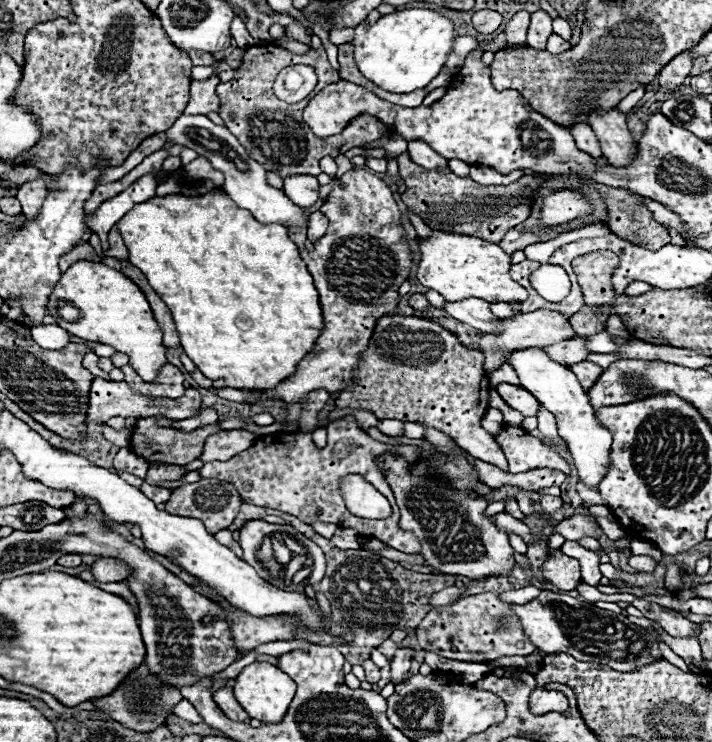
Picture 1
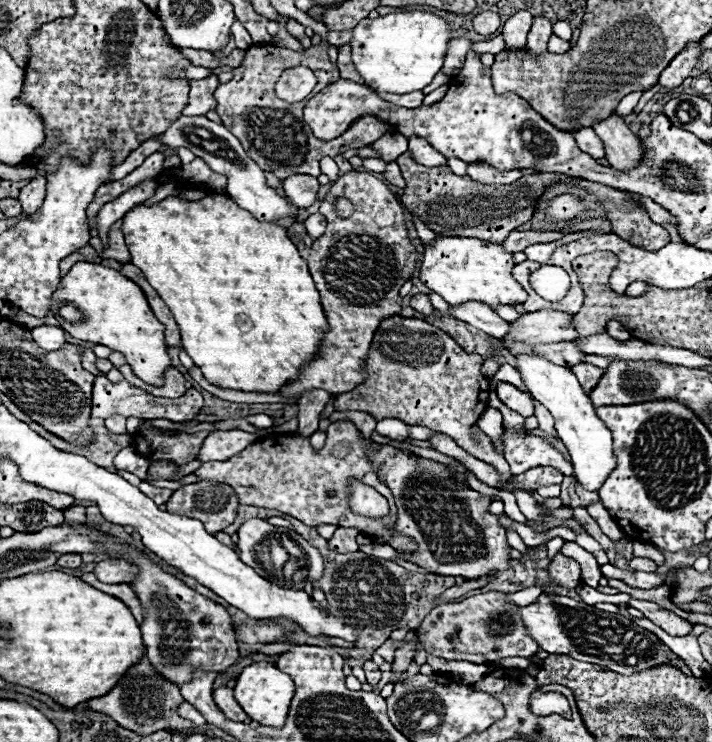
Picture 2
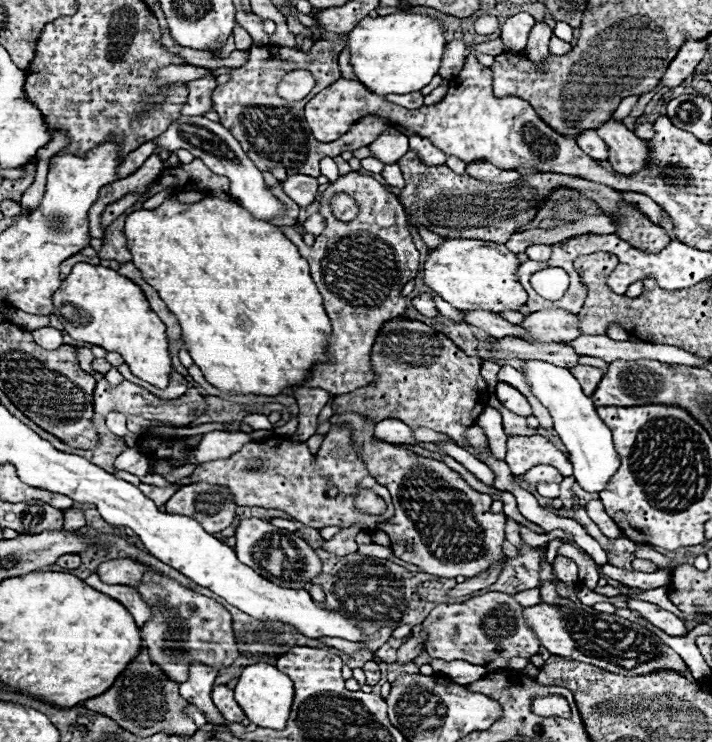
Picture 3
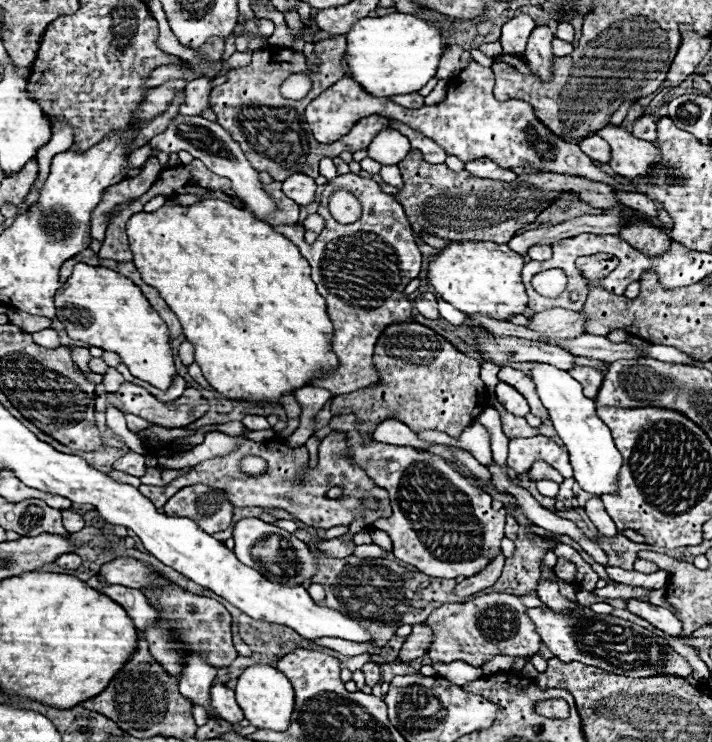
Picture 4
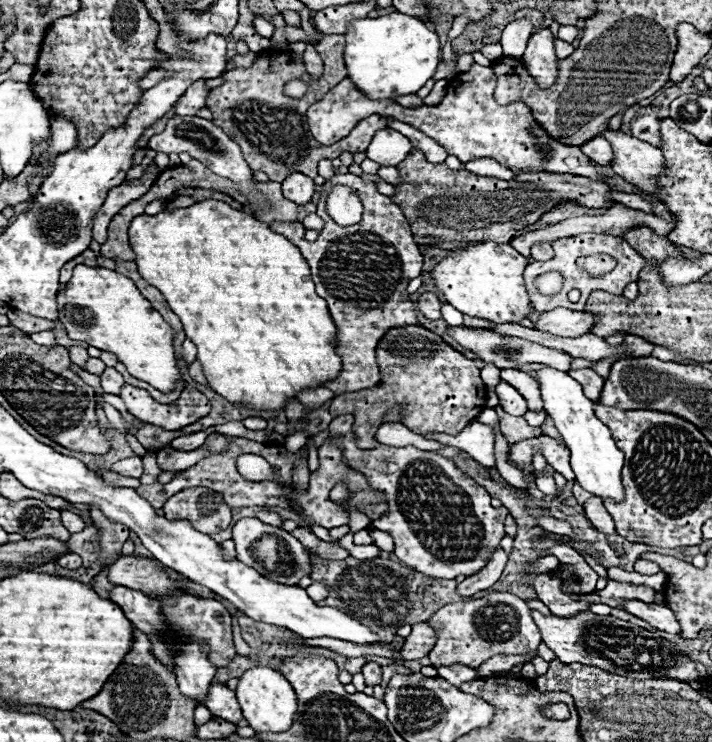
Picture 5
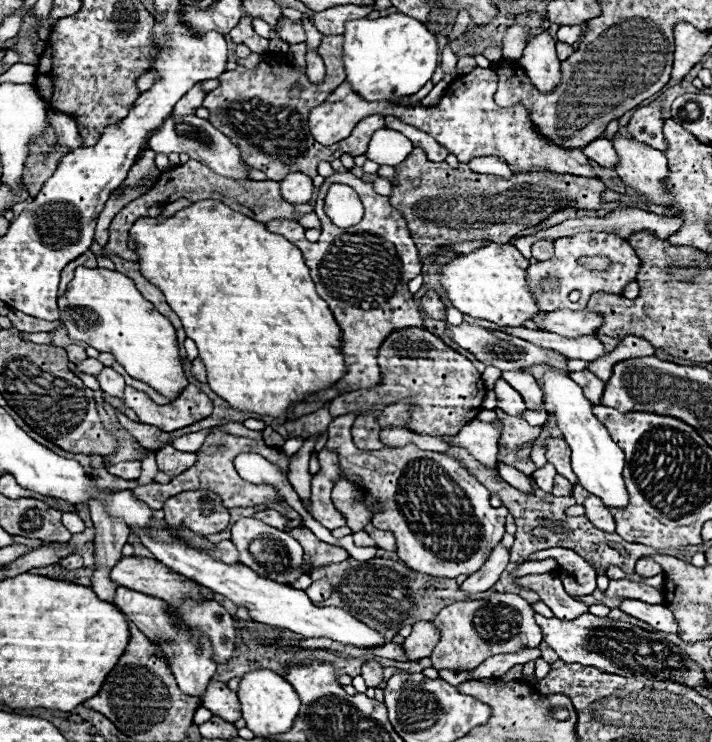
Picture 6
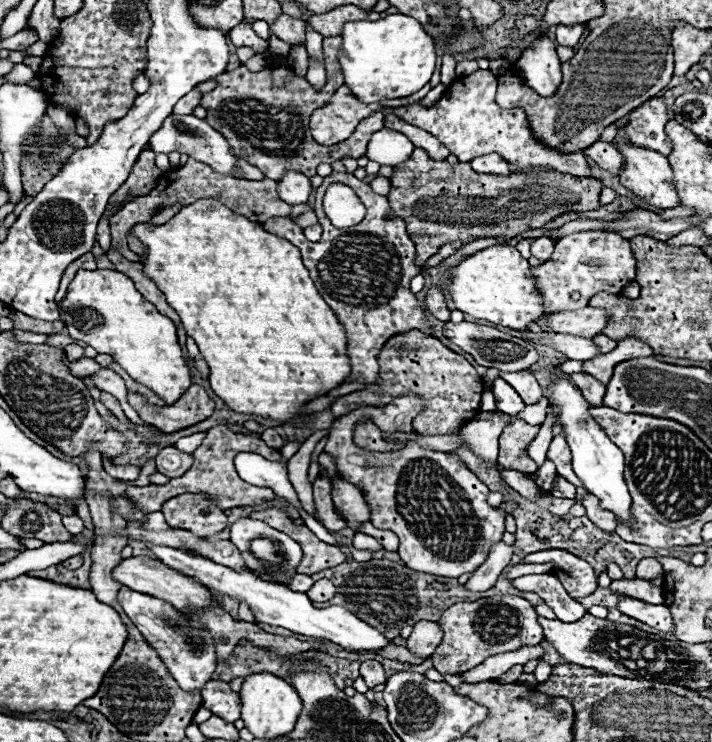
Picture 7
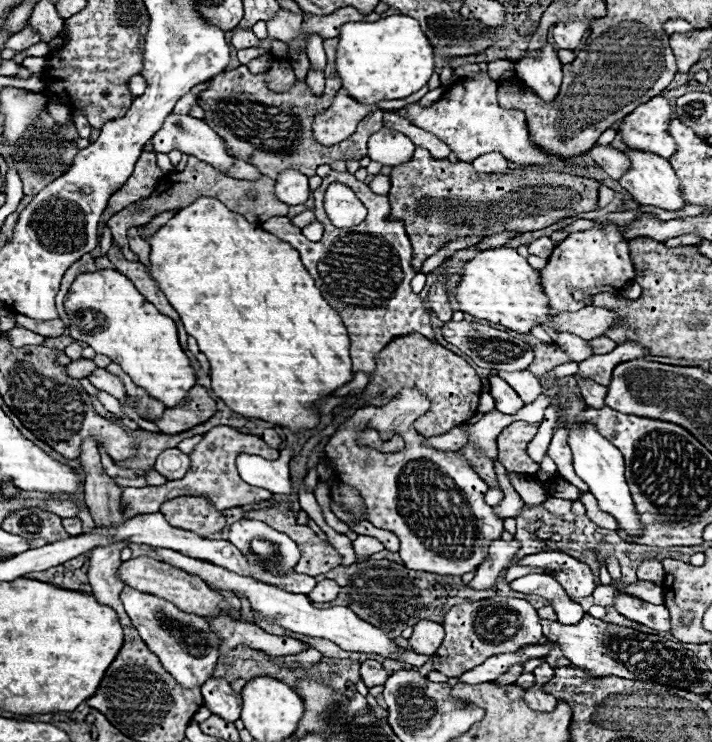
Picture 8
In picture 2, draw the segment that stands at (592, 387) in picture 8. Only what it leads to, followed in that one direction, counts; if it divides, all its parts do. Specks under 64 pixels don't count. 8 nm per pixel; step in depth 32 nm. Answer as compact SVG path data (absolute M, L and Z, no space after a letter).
M576 364L576 366L572 366L570 370L576 374L576 378L578 378L578 382L582 384L582 388L584 388L586 394L592 392L592 386L596 386L596 382L598 382L598 380L602 378L602 374L604 374L602 368L592 366L592 364Z

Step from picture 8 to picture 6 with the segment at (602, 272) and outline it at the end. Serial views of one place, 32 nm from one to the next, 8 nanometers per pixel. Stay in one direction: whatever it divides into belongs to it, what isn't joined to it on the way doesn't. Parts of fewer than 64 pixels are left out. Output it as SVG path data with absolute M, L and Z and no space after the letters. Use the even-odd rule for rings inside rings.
M580 232L580 234L574 234L574 236L564 236L564 238L558 238L554 240L554 256L550 260L544 260L544 262L536 262L528 268L528 282L532 286L532 294L536 296L538 300L538 306L542 312L548 312L548 310L562 310L562 308L568 308L568 310L582 310L586 308L586 302L590 298L590 294L594 292L610 292L610 294L620 294L624 290L624 286L628 282L634 282L636 280L636 272L640 268L640 258L636 258L632 246L627 240L621 238L615 234L608 234L604 232ZM586 256L604 256L608 258L612 264L608 270L602 270L602 272L592 272L588 270L586 266L578 264L580 258L586 258ZM548 276L554 276L560 280L560 286L556 286L554 290L550 292L544 292L542 290L542 280L548 278ZM572 290L578 290L582 292L582 298L578 302L570 302L568 294Z

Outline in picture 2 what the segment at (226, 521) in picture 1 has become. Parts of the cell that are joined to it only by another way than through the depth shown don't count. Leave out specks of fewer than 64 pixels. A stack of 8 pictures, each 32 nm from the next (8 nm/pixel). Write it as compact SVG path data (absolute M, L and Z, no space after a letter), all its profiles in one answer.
M196 482L178 488L166 502L166 512L188 514L204 524L210 534L222 532L236 518L238 500L228 484Z

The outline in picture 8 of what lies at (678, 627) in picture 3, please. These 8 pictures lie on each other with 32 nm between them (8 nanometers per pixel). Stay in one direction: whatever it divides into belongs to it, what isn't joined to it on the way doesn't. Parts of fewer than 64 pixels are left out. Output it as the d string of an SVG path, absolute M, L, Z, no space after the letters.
M614 592L614 608L632 622L640 622L648 628L668 632L670 630L670 616L664 604L650 604L626 592Z

